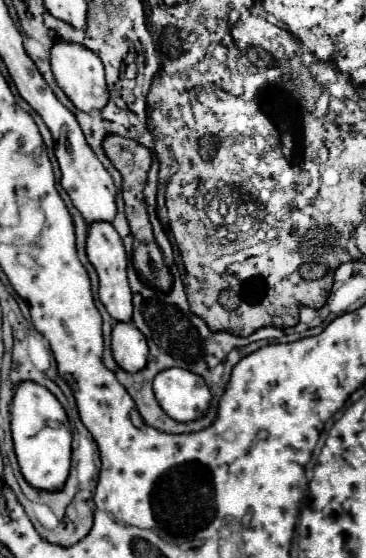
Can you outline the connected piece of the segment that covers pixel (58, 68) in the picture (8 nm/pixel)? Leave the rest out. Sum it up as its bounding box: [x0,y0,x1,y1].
[51,42,109,112]

